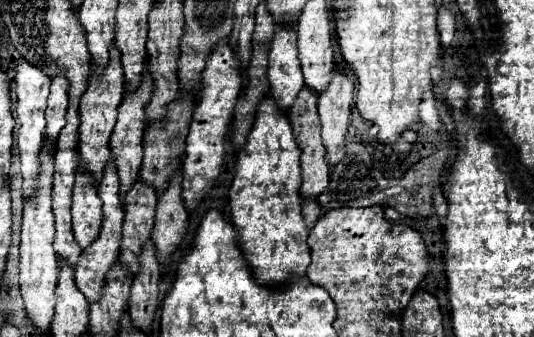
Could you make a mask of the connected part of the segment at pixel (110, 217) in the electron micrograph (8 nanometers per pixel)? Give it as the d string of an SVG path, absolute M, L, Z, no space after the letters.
M112 161L108 163L106 171L104 171L104 177L102 177L102 183L98 187L98 195L104 203L104 223L102 223L102 233L98 237L98 241L94 241L88 249L82 251L80 255L80 265L74 269L74 279L76 279L76 285L78 289L84 293L86 301L88 303L96 303L102 295L102 287L106 283L106 275L108 271L112 269L112 265L118 261L120 257L120 241L122 241L122 217L124 217L124 211L122 211L122 205L120 205L120 197L116 193L116 173L112 173Z

